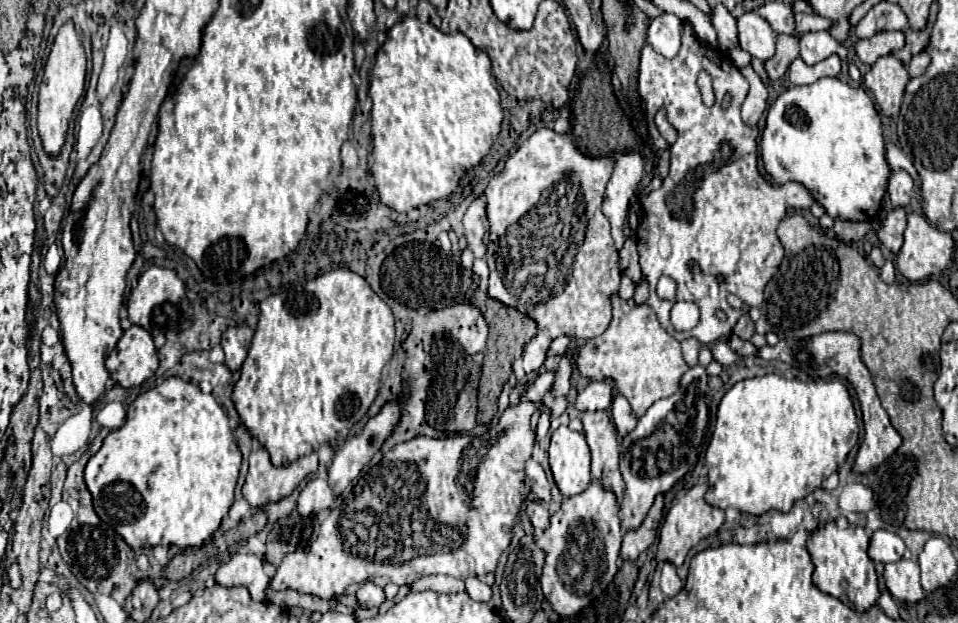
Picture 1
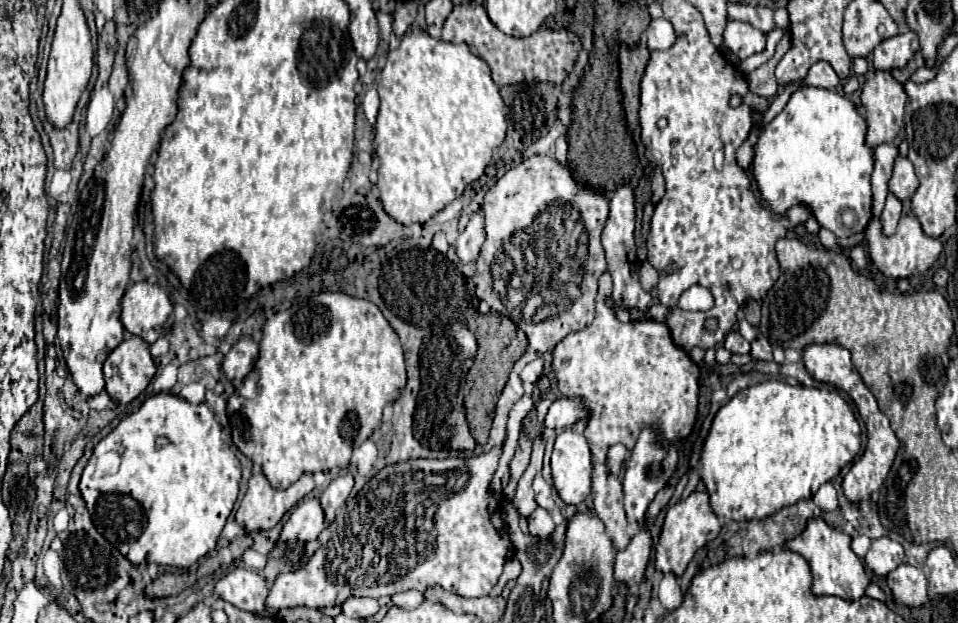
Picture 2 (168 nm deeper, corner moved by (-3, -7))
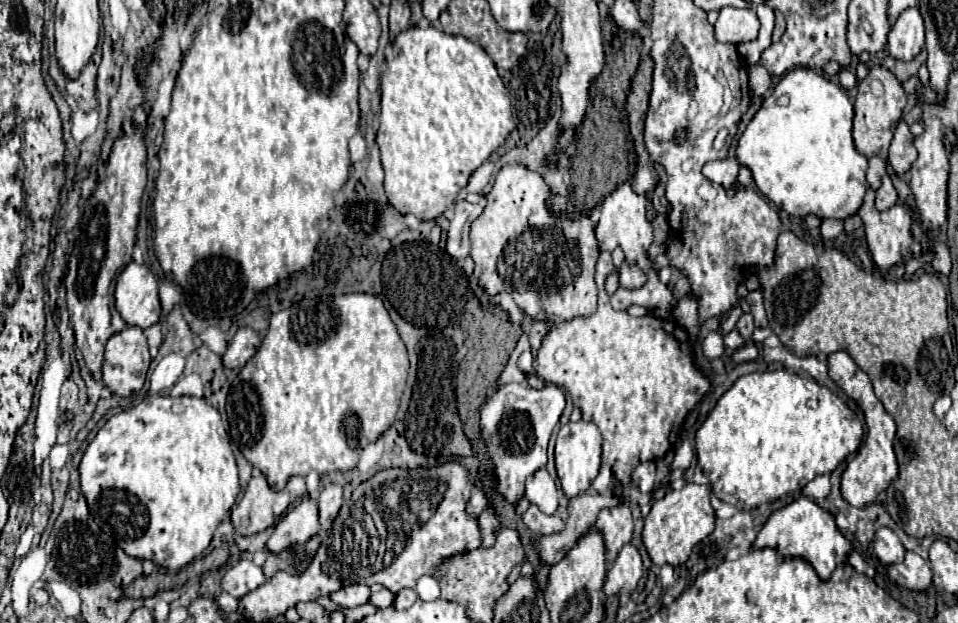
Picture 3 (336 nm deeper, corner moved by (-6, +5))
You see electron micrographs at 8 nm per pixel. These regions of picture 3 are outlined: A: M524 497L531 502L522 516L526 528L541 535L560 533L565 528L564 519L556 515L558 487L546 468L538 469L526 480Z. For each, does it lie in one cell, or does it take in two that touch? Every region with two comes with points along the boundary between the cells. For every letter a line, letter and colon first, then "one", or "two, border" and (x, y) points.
A: two, border (531, 504), (535, 504), (547, 514), (555, 514)

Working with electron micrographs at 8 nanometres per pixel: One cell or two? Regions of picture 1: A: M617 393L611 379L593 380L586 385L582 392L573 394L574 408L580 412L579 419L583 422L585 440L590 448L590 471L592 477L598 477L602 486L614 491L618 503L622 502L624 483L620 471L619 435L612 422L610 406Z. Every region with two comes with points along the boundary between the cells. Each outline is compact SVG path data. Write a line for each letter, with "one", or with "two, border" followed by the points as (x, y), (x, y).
A: two, border (609, 409), (605, 408), (601, 411), (586, 410), (580, 413)

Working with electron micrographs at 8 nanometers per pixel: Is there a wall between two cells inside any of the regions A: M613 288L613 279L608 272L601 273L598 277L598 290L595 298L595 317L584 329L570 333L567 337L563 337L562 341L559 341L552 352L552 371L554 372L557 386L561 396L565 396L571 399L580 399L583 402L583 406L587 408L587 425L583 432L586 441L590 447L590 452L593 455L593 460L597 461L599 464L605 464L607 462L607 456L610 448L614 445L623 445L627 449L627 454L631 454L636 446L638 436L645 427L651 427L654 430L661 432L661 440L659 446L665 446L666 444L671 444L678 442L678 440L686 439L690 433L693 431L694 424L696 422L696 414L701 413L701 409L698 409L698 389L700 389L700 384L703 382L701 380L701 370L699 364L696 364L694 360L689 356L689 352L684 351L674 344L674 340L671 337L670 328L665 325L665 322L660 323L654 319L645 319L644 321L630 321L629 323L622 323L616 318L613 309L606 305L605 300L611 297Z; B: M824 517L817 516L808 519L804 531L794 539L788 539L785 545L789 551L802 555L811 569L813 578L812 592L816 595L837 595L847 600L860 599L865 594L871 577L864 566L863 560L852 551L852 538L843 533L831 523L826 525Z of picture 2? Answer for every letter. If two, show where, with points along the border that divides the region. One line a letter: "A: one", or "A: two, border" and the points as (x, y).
A: one
B: one

